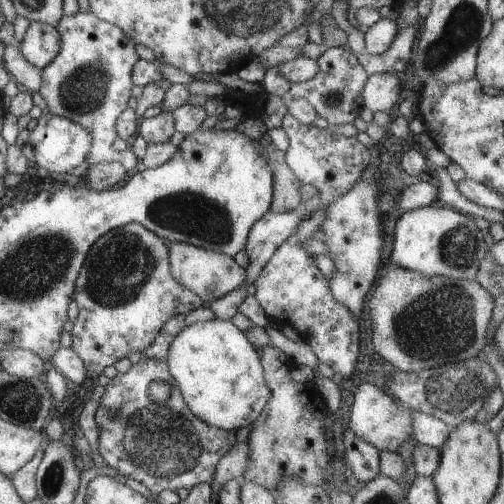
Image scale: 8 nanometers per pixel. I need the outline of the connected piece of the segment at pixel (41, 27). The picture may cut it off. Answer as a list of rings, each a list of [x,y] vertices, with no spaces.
[[[30,22],[21,50],[30,65],[36,66],[38,70],[44,70],[58,56],[60,50],[60,34],[54,26],[42,22]]]

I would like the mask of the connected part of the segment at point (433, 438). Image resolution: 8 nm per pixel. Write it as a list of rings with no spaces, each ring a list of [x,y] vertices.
[[[412,409],[412,432],[419,444],[442,449],[454,430],[456,428],[447,426],[442,420]]]

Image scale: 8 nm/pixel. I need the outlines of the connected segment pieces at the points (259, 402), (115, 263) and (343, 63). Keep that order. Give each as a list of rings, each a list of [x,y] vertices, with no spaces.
[[[214,318],[180,330],[166,364],[192,414],[210,426],[237,432],[253,425],[270,398],[260,354],[230,319]]]
[[[129,223],[106,232],[94,242],[86,262],[79,273],[74,290],[74,300],[80,314],[74,320],[71,348],[82,358],[86,371],[100,376],[107,366],[117,360],[127,358],[130,352],[140,350],[142,353],[160,334],[162,326],[178,314],[187,314],[204,306],[204,300],[190,288],[182,286],[173,277],[169,264],[167,242],[151,234],[142,224]]]
[[[344,46],[330,47],[316,62],[320,66],[318,74],[311,80],[292,83],[290,90],[286,92],[285,99],[304,98],[331,126],[353,124],[365,107],[362,102],[362,88],[366,86],[369,75],[360,65],[357,56]]]

